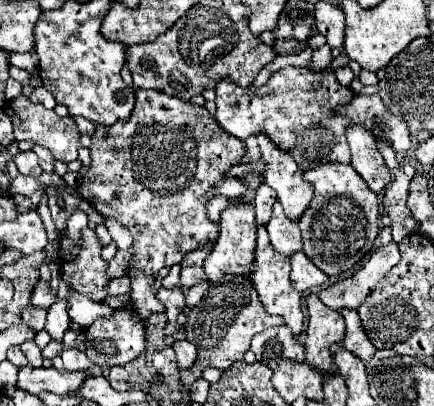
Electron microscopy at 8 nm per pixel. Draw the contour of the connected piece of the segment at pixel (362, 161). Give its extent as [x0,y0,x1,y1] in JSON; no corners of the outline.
[347,125,391,193]

